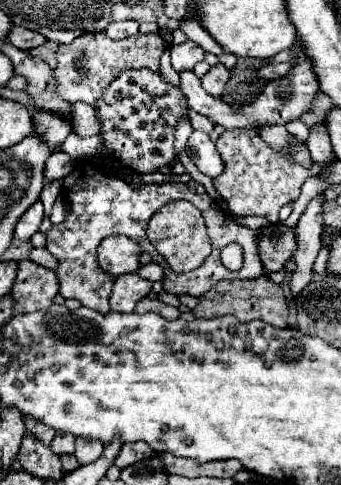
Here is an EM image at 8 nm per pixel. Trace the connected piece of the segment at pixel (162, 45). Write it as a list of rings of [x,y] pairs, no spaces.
[[[82,34],[72,44],[60,46],[58,66],[54,68],[56,88],[54,94],[62,98],[68,104],[74,104],[78,100],[94,106],[102,90],[110,84],[110,78],[126,68],[150,68],[158,70],[160,56],[166,50],[166,42],[160,34],[134,34],[126,40],[112,40],[106,38],[106,34]]]

